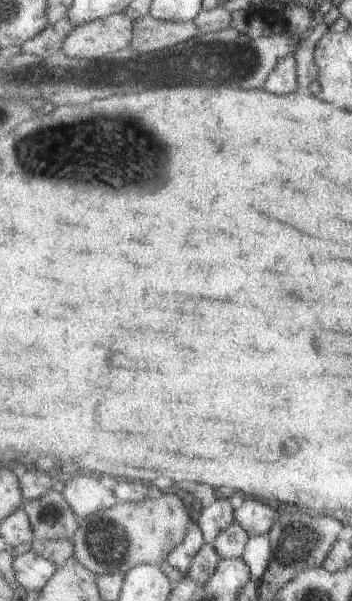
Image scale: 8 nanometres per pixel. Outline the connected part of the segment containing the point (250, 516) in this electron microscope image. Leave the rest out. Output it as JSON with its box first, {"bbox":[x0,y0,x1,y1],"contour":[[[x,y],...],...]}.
{"bbox":[234,500,283,537],"contour":[[[244,500],[235,511],[234,517],[236,522],[241,524],[251,537],[254,537],[267,534],[279,519],[277,514],[283,514],[283,512],[273,510],[257,500]]]}

